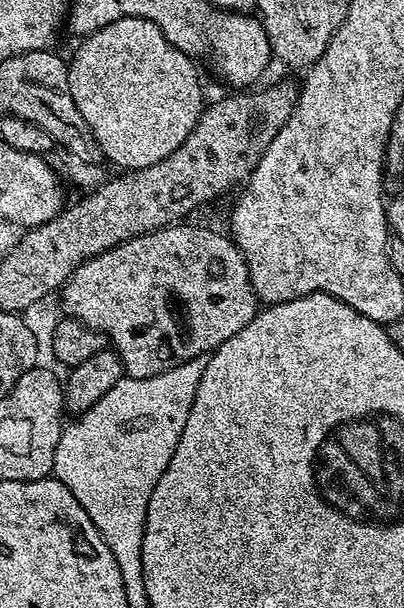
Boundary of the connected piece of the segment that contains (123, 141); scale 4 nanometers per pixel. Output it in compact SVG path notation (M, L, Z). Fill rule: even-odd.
M141 17L111 21L81 41L84 42L68 61L70 95L74 95L74 104L82 111L82 119L86 119L98 147L104 152L104 161L113 161L120 171L145 169L178 151L178 147L186 143L186 135L194 131L206 104L200 90L200 77L196 74L197 62L178 51L150 19Z

